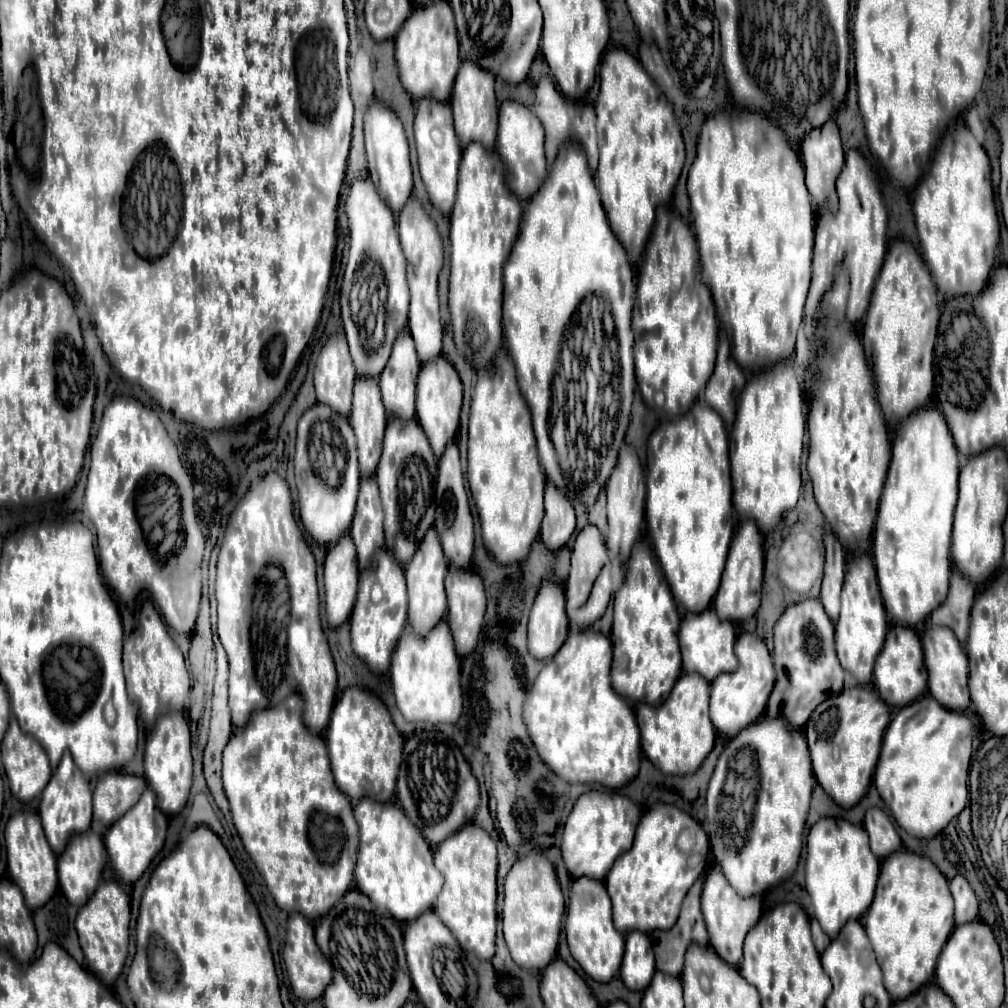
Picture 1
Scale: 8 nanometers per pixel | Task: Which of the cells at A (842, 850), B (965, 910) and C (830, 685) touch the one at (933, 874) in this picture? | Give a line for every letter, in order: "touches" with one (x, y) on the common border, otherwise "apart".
A: touches (874, 891)
B: touches (953, 901)
C: apart

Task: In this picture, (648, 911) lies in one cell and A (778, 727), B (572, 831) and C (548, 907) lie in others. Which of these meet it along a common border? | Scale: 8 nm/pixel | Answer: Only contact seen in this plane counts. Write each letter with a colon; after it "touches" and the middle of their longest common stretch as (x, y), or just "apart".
A: touches (709, 850)
B: touches (628, 849)
C: apart

